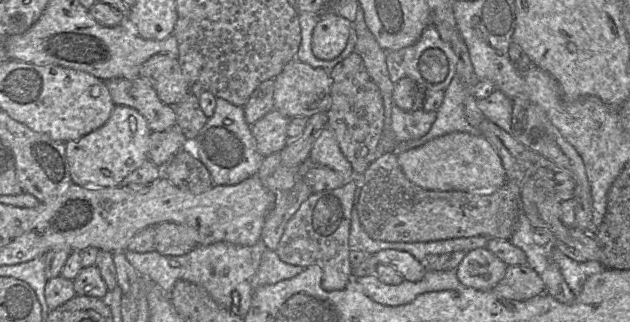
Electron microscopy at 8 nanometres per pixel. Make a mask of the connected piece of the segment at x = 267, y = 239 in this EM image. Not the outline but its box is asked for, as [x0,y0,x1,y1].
[257,152,313,251]

